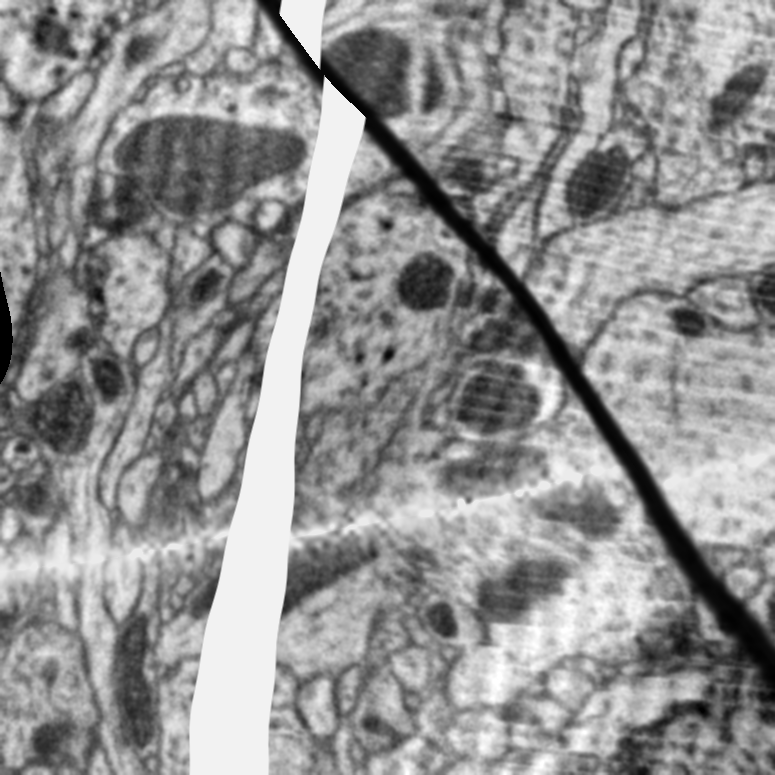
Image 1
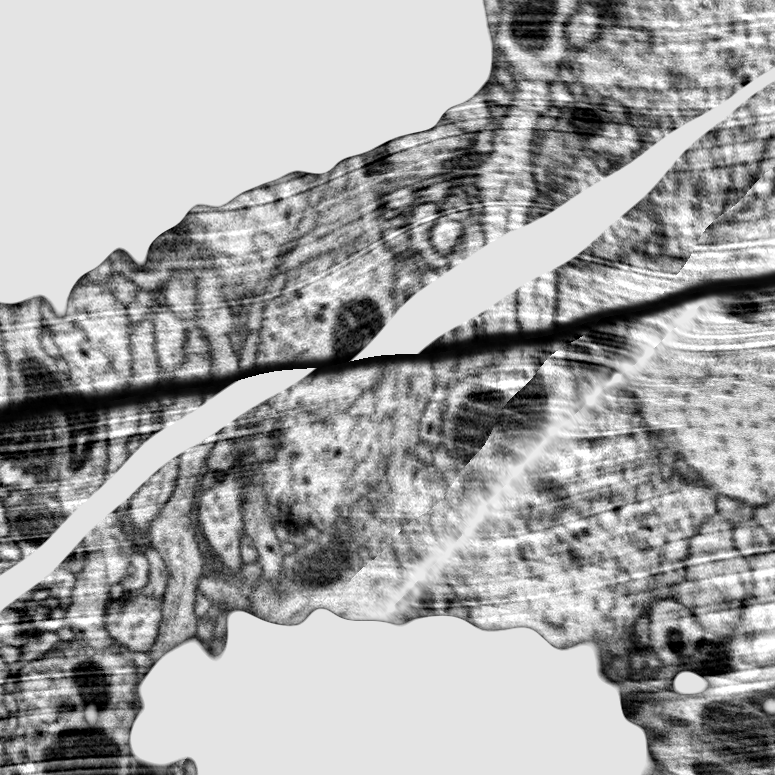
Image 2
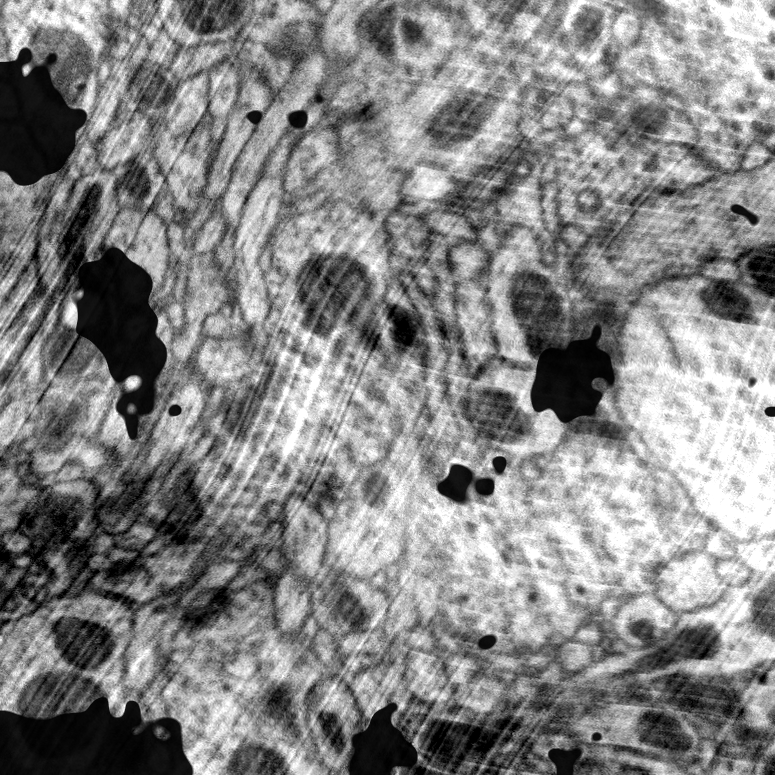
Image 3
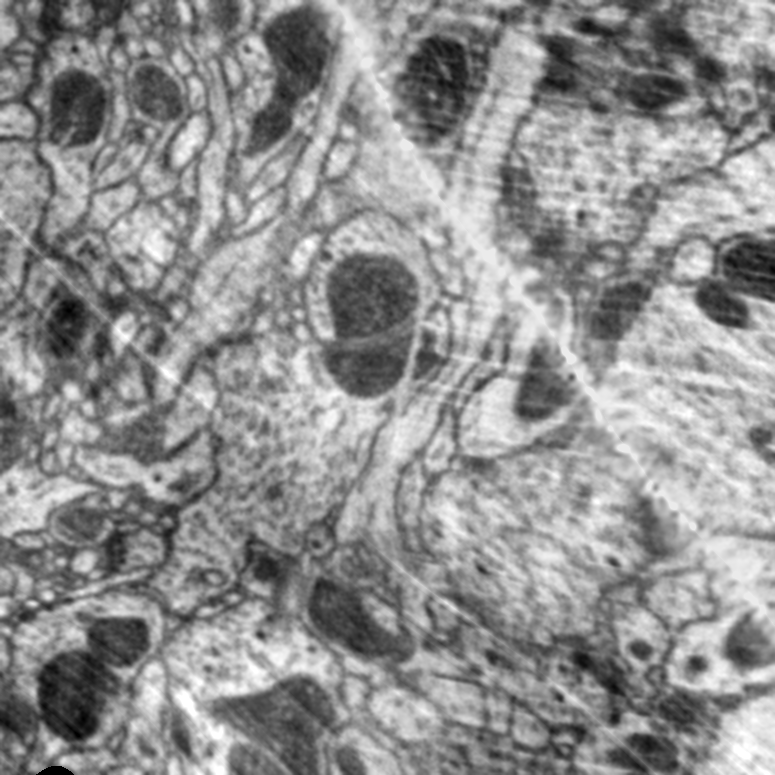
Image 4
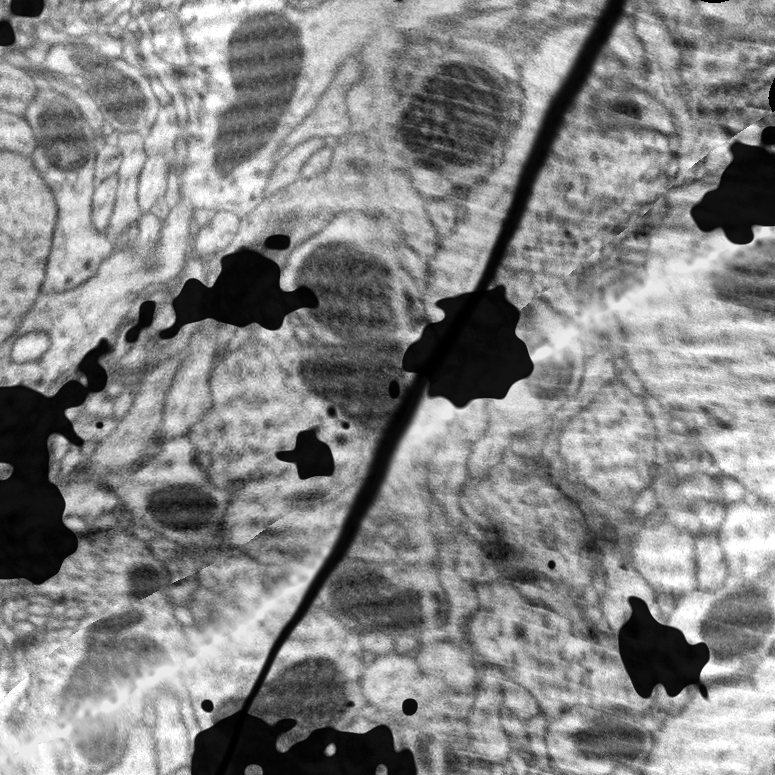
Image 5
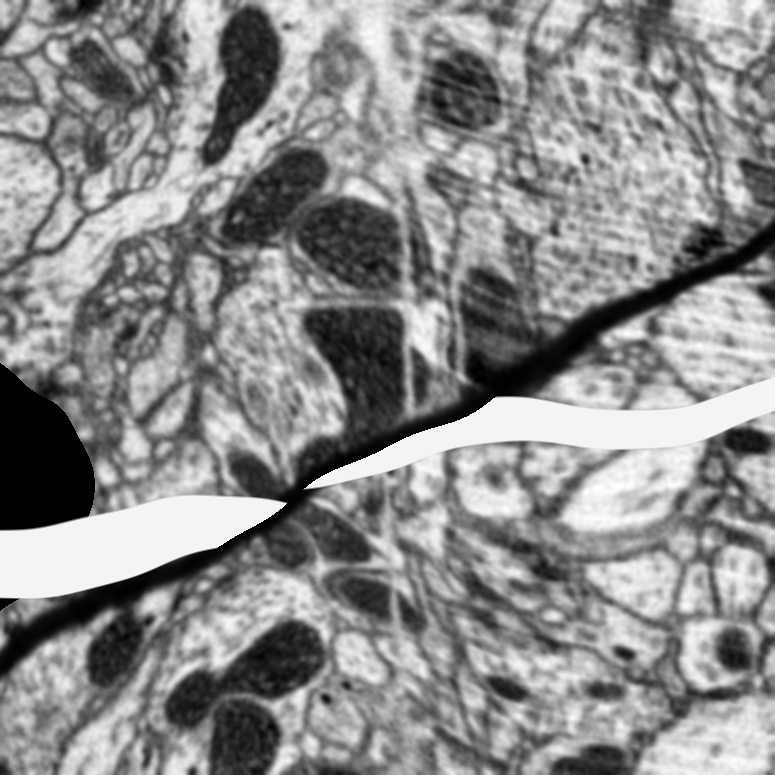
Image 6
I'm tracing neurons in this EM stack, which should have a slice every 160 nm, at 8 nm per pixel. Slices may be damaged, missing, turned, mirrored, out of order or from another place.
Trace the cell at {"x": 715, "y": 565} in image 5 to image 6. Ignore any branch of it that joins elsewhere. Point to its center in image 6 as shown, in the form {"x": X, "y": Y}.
{"x": 696, "y": 592}

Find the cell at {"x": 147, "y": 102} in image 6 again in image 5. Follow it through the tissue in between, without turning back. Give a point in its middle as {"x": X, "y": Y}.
{"x": 126, "y": 208}

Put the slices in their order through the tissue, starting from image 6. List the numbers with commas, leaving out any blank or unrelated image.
6, 5, 4, 3, 2, 1

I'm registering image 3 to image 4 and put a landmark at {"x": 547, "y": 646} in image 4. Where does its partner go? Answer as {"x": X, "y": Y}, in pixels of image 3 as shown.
{"x": 521, "y": 625}

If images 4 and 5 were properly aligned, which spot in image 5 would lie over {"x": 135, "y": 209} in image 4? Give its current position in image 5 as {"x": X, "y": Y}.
{"x": 134, "y": 232}

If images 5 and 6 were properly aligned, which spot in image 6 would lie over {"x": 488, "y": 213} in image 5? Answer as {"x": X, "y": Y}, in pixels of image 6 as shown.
{"x": 503, "y": 189}

